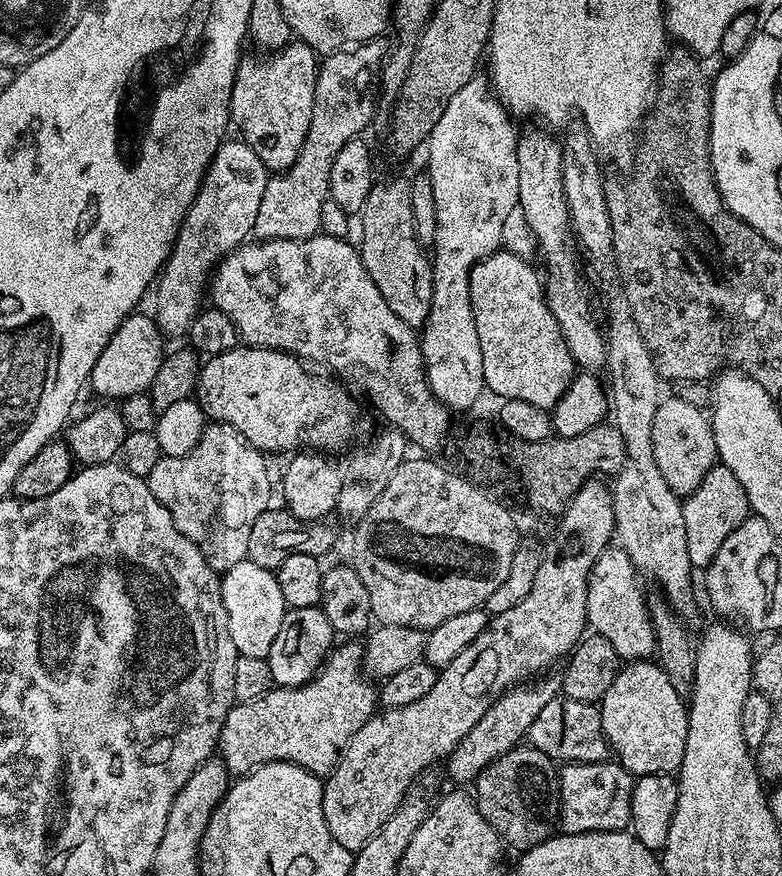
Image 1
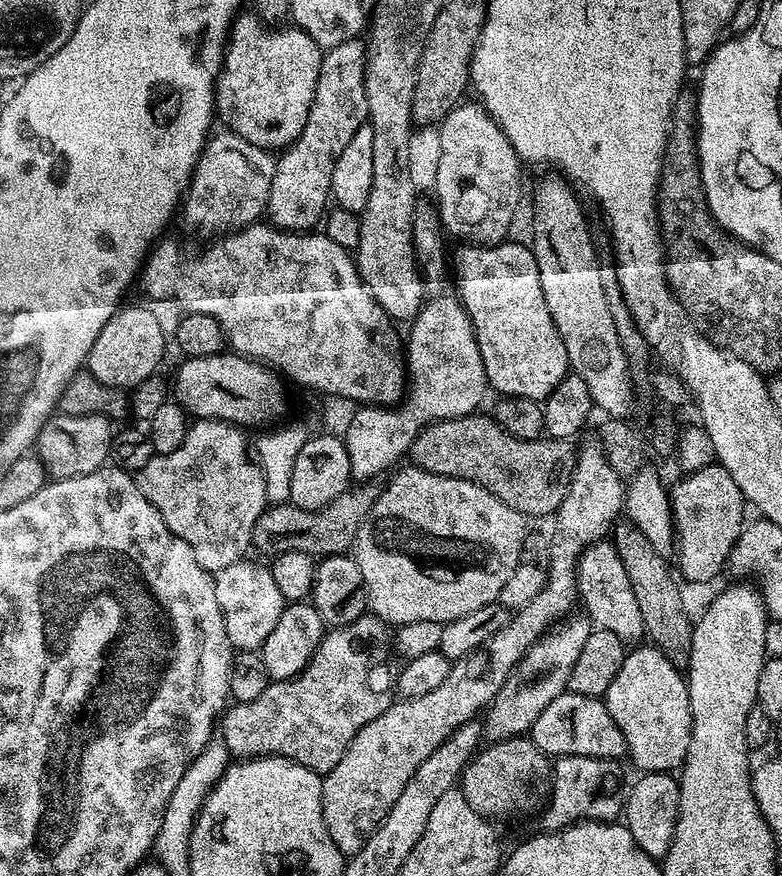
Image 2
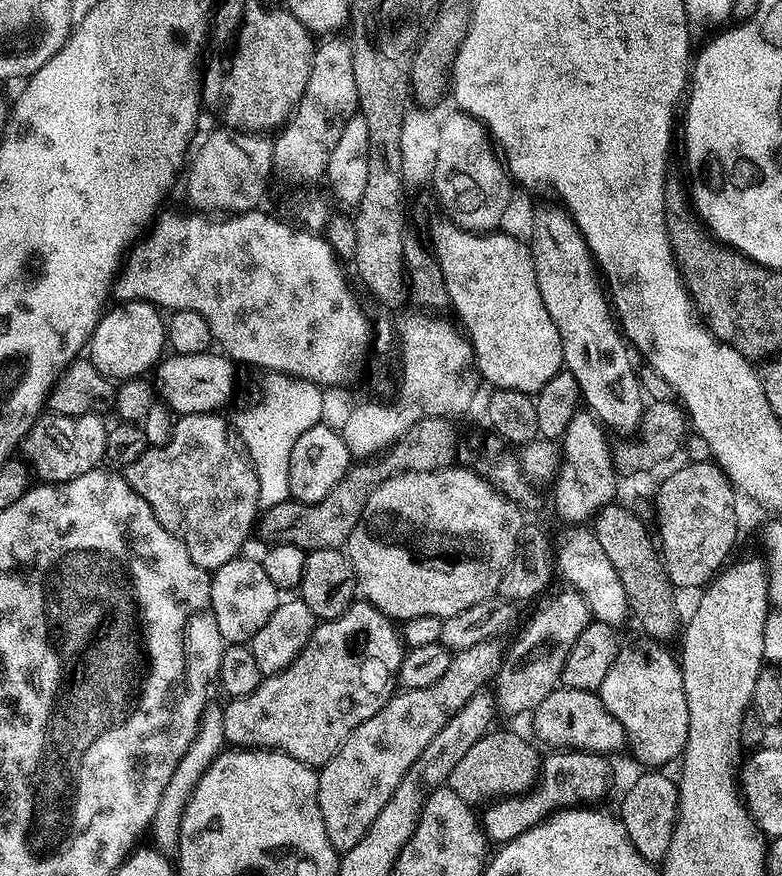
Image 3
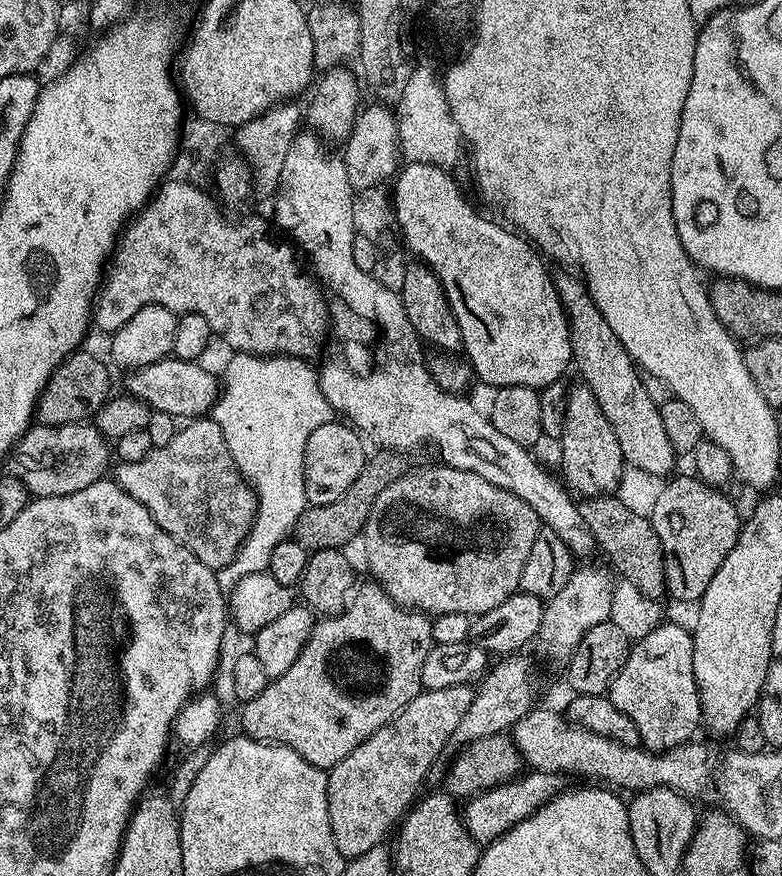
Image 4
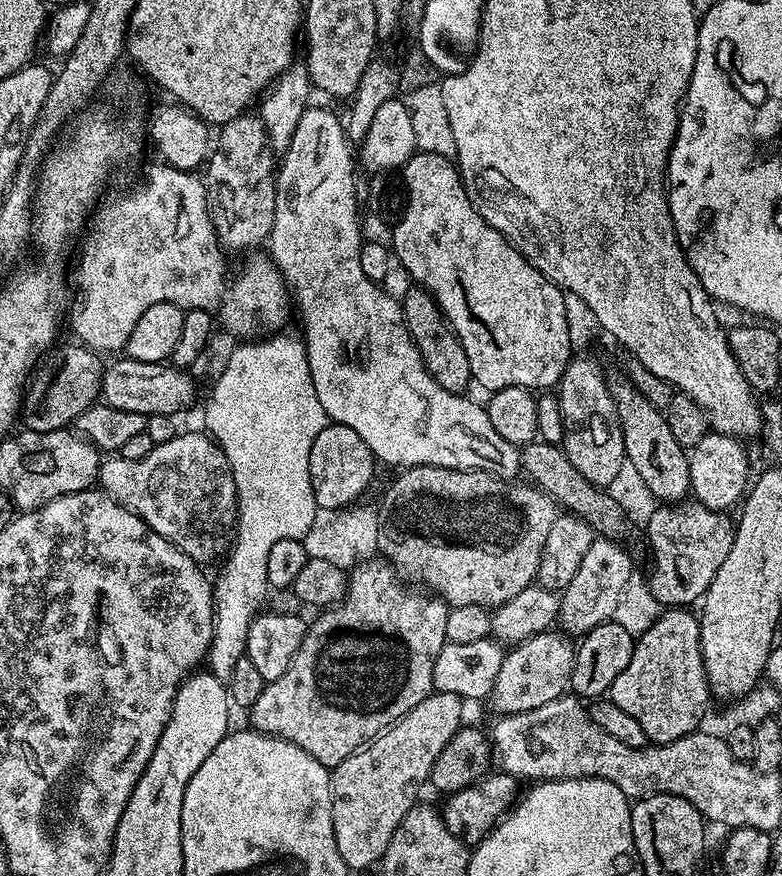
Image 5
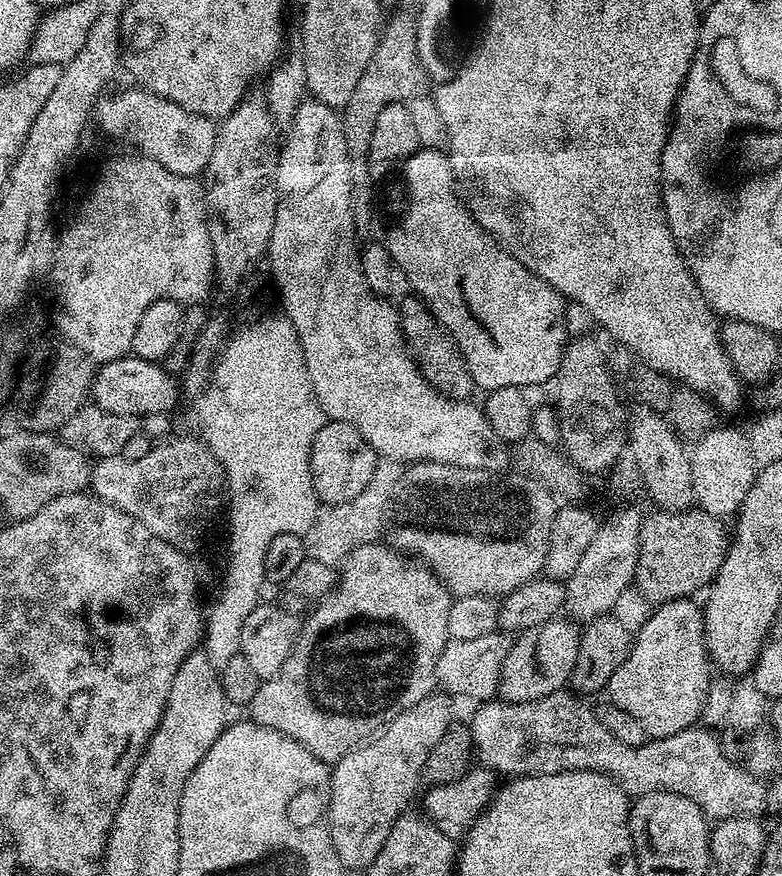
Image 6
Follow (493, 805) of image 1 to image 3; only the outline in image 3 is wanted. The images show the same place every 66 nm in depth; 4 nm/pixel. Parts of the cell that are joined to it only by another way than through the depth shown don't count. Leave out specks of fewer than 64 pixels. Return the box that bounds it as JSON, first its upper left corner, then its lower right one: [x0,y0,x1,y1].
[446,730,542,806]

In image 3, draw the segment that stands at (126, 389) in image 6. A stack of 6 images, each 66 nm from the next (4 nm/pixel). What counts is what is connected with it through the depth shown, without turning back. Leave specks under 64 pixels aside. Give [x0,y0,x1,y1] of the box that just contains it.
[154,350,237,416]

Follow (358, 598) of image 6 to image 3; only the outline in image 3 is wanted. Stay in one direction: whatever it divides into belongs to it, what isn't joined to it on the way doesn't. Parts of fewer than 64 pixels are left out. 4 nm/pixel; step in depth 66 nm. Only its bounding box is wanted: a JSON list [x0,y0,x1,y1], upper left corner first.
[224,602,394,766]

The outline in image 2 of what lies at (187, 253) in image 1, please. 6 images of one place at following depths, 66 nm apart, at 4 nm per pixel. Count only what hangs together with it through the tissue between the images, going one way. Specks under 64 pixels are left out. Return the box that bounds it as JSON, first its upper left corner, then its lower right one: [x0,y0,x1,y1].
[182,131,276,234]

